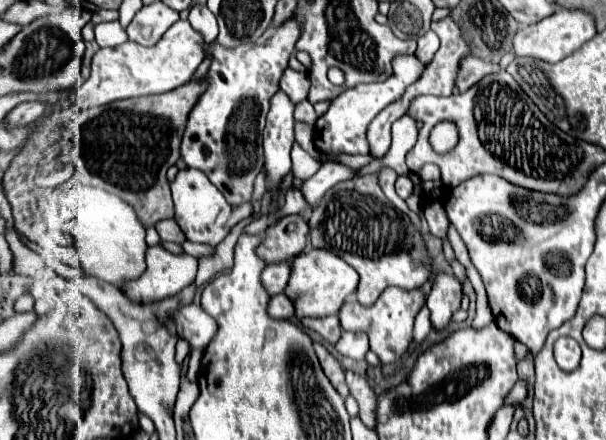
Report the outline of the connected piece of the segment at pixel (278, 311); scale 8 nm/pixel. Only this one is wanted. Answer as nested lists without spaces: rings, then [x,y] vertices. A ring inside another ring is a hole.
[[[284,293],[272,295],[272,299],[268,303],[268,313],[276,319],[292,319],[294,317],[294,303]]]

